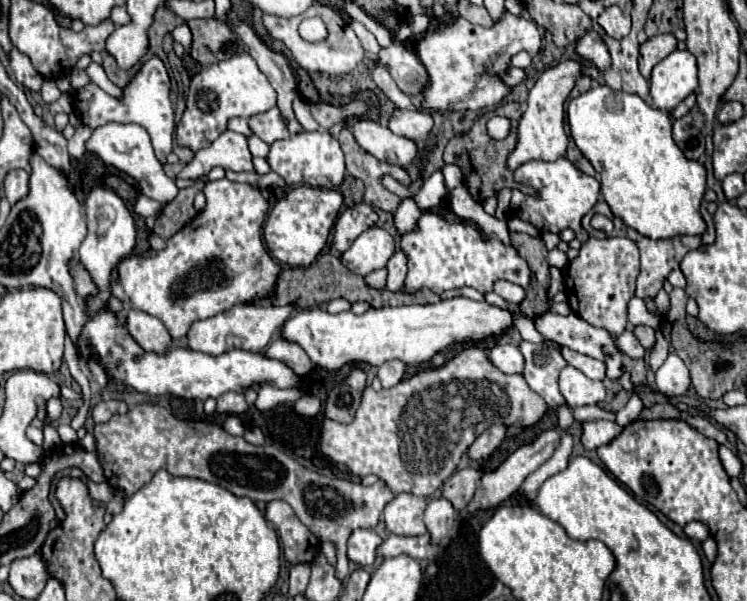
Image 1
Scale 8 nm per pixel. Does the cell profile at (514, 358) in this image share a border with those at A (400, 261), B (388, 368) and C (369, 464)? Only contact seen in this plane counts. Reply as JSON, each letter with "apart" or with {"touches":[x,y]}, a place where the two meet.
{"A":"apart","B":"apart","C":{"touches":[500,369]}}

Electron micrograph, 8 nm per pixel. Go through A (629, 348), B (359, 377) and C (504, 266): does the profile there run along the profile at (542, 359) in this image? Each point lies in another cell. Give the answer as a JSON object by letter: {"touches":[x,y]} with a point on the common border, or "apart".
{"A":"apart","B":"apart","C":"apart"}

